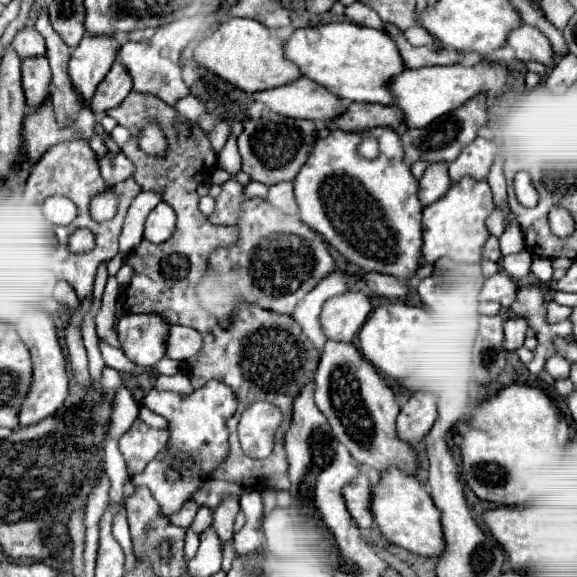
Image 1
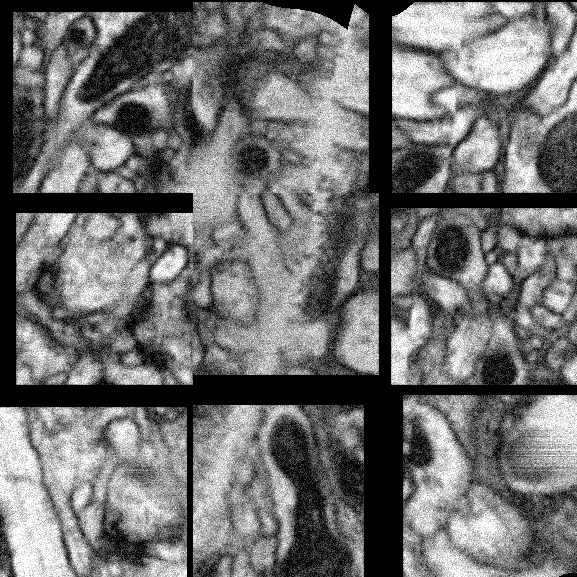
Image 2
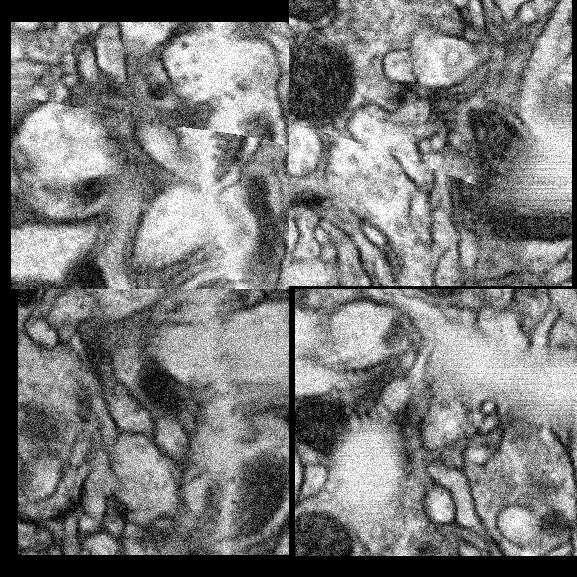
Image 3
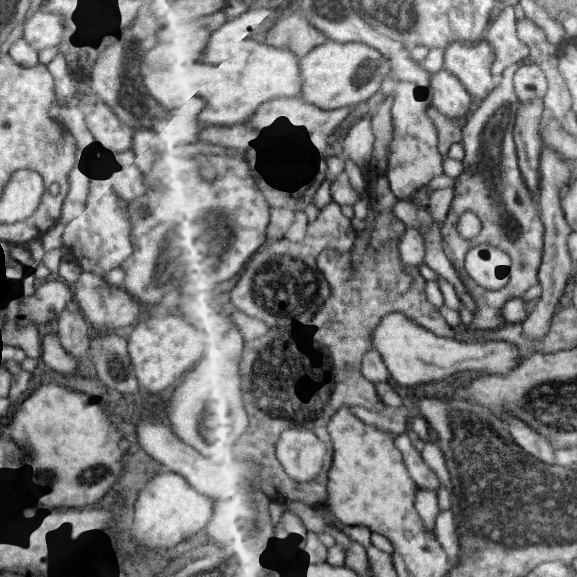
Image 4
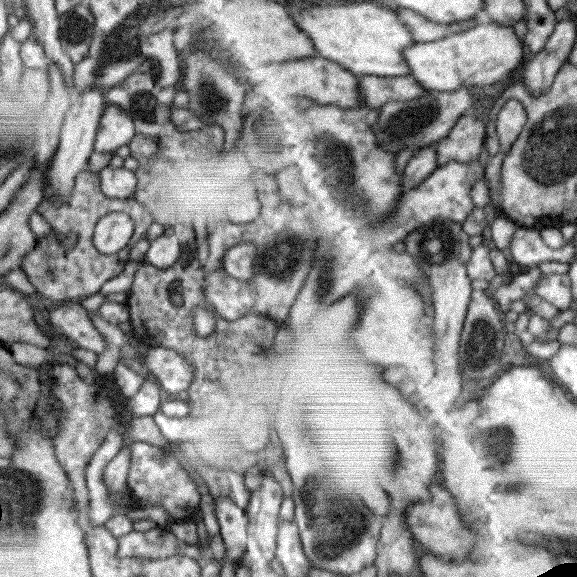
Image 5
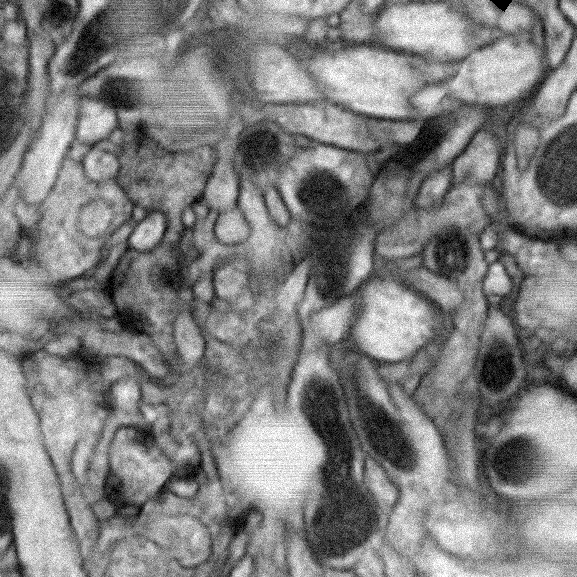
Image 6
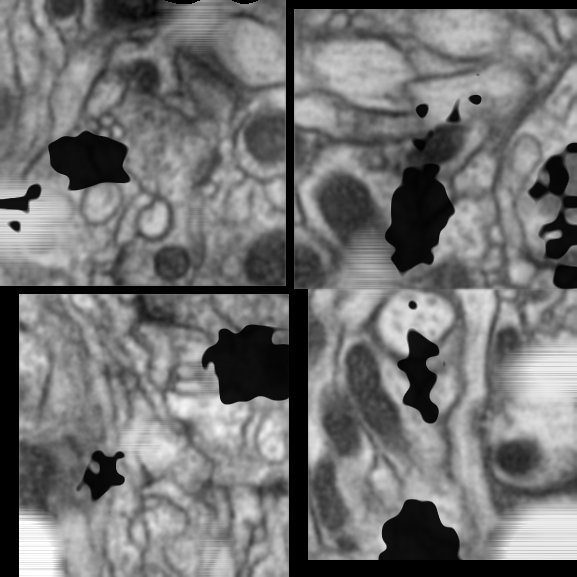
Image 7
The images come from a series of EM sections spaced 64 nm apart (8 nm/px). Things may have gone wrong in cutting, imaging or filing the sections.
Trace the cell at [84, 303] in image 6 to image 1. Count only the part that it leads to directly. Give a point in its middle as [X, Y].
[105, 320]

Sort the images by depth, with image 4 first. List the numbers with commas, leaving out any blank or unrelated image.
4, 3, 1, 7, 5, 6, 2

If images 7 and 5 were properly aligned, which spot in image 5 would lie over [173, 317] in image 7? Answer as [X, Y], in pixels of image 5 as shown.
[163, 340]

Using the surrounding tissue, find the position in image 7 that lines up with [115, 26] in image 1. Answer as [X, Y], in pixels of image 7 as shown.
[112, 23]

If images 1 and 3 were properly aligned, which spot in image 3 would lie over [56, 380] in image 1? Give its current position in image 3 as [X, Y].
[530, 103]

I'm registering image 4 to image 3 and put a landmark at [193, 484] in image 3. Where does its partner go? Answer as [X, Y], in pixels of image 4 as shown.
[149, 234]

